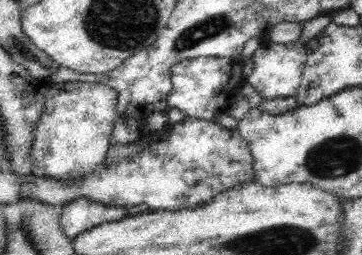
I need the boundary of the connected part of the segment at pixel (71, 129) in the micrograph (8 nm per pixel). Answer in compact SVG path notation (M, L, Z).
M104 81L95 82L53 82L54 89L46 91L47 100L37 121L34 122L34 141L30 150L29 172L36 177L81 178L92 173L104 162L111 145L111 133L118 117L116 103L119 93Z

